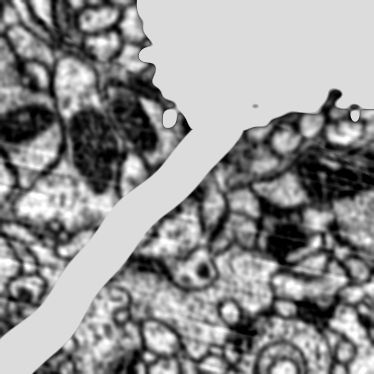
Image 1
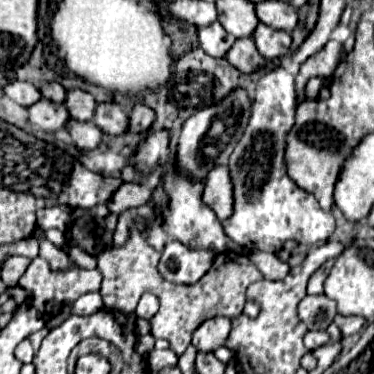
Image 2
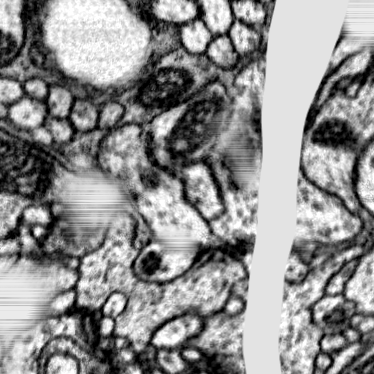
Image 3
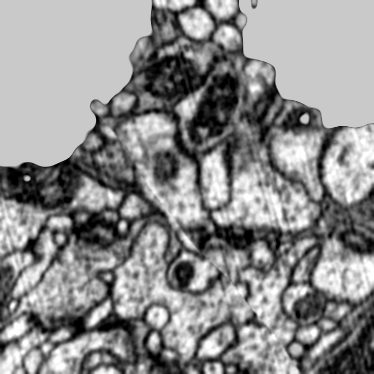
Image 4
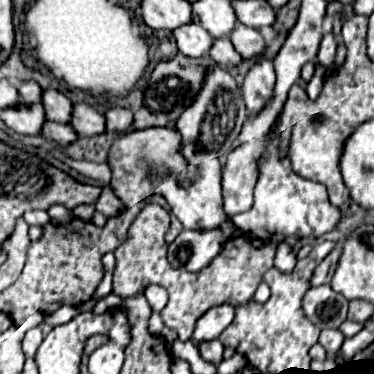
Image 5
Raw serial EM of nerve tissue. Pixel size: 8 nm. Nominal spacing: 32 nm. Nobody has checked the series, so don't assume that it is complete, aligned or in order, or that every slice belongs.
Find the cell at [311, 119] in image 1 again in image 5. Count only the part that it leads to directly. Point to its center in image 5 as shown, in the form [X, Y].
[59, 107]

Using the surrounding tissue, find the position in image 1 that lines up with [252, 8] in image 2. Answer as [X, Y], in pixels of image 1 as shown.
[127, 10]

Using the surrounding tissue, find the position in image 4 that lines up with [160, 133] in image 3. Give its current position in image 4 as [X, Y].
[182, 123]

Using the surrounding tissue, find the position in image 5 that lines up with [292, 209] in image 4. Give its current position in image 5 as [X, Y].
[314, 212]

